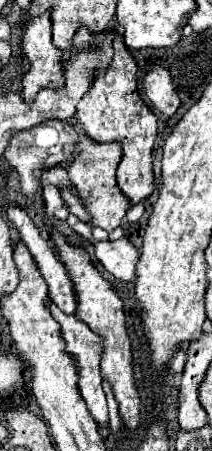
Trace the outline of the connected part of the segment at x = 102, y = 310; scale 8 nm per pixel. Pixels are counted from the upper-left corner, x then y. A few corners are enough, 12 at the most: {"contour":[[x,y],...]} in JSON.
{"contour":[[52,230],[78,320],[104,336],[102,378],[120,420],[140,426],[124,302],[90,254]]}

